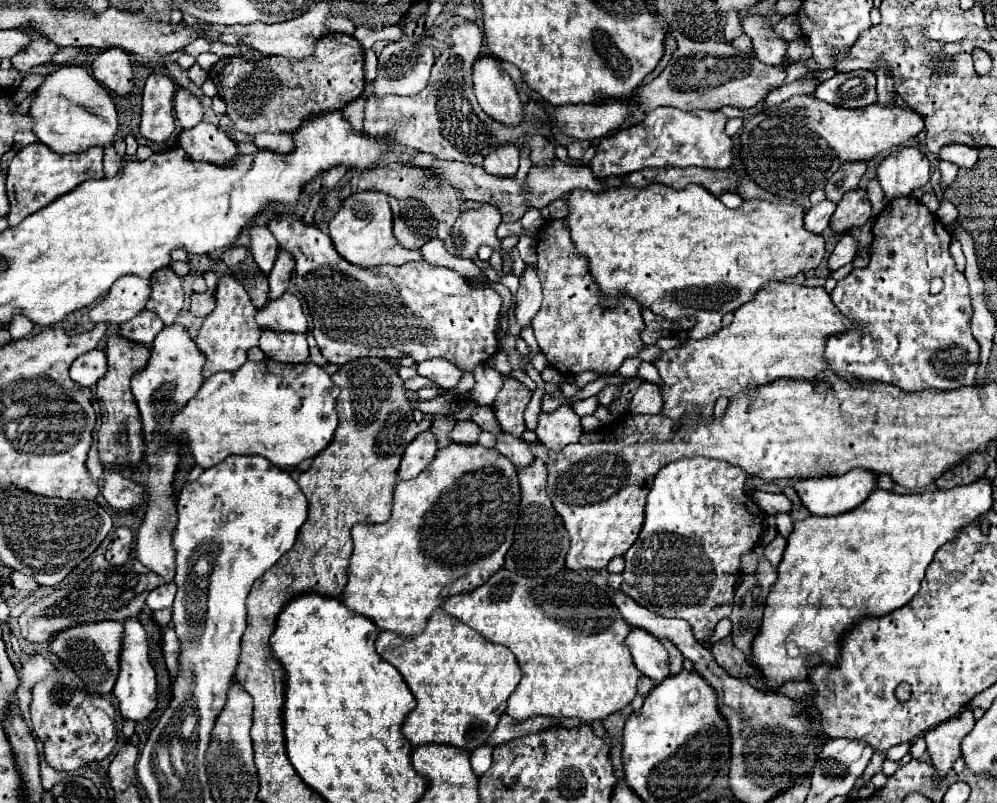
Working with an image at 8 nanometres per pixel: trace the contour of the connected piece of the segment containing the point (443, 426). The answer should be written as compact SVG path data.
M436 416L436 418L434 418L434 422L432 422L432 426L430 426L430 432L436 436L438 448L452 444L450 432L452 432L454 424L456 424L454 416Z

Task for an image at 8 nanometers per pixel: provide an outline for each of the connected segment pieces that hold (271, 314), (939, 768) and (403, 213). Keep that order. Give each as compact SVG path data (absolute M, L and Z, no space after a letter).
M286 292L278 300L270 300L264 308L256 312L256 324L262 330L276 332L306 332L308 324L302 314L302 302Z
M970 708L962 710L948 722L932 728L926 734L928 754L934 756L934 784L940 784L940 778L946 778L952 770L952 764L960 758L960 742L974 728L974 714Z
M390 198L394 236L404 248L420 248L436 238L436 220L426 204L414 198Z

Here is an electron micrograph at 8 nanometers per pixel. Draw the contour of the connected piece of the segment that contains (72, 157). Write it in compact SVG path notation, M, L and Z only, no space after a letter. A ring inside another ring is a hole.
M36 142L26 148L22 148L10 162L10 168L6 172L6 190L10 198L10 212L8 212L8 224L16 226L26 216L38 212L40 208L48 206L56 198L68 194L78 184L86 180L100 180L104 178L102 170L102 148L90 148L76 154L54 154L44 144Z

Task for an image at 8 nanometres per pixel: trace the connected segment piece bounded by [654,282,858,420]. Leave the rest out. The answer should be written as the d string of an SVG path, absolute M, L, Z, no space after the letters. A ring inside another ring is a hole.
M770 282L754 296L754 300L734 310L734 320L728 328L722 328L720 332L704 340L686 340L684 346L664 352L660 360L654 362L660 376L664 378L664 386L660 386L664 394L662 414L670 416L672 420L680 420L684 414L694 420L710 420L718 396L734 398L738 392L748 390L754 384L772 384L776 380L806 378L814 382L818 390L826 390L828 382L822 378L822 372L828 366L824 358L826 340L830 336L850 332L852 328L858 328L858 324L850 322L846 316L840 314L840 310L836 310L830 294L822 286L806 288L790 282Z

